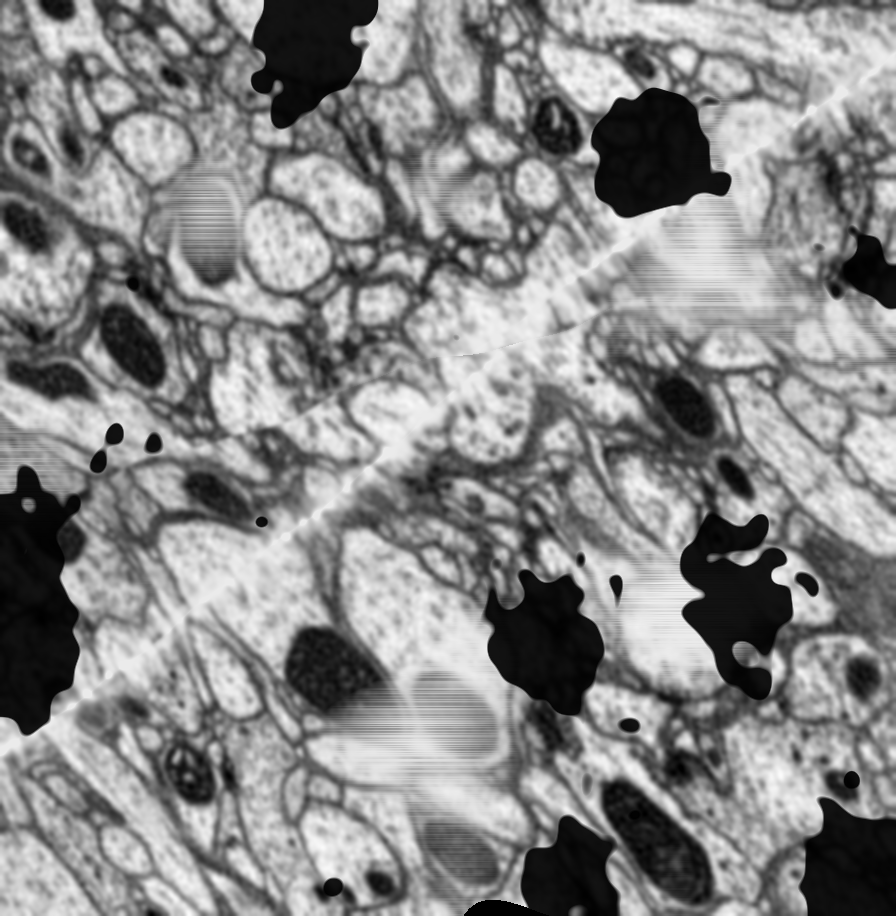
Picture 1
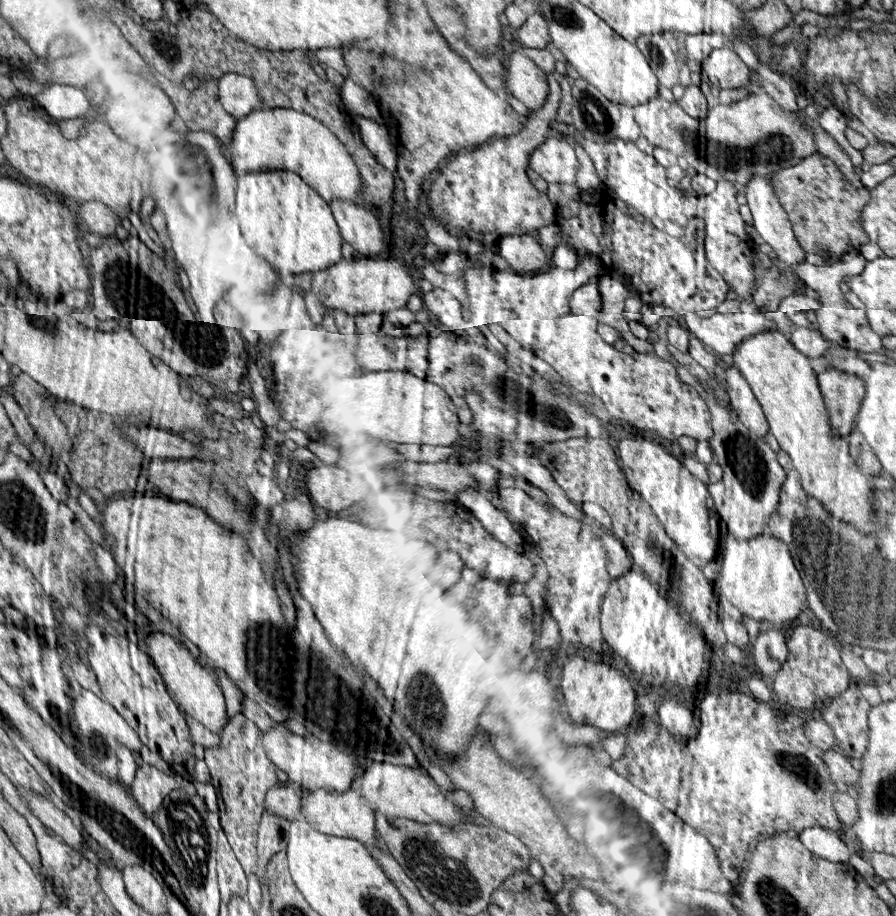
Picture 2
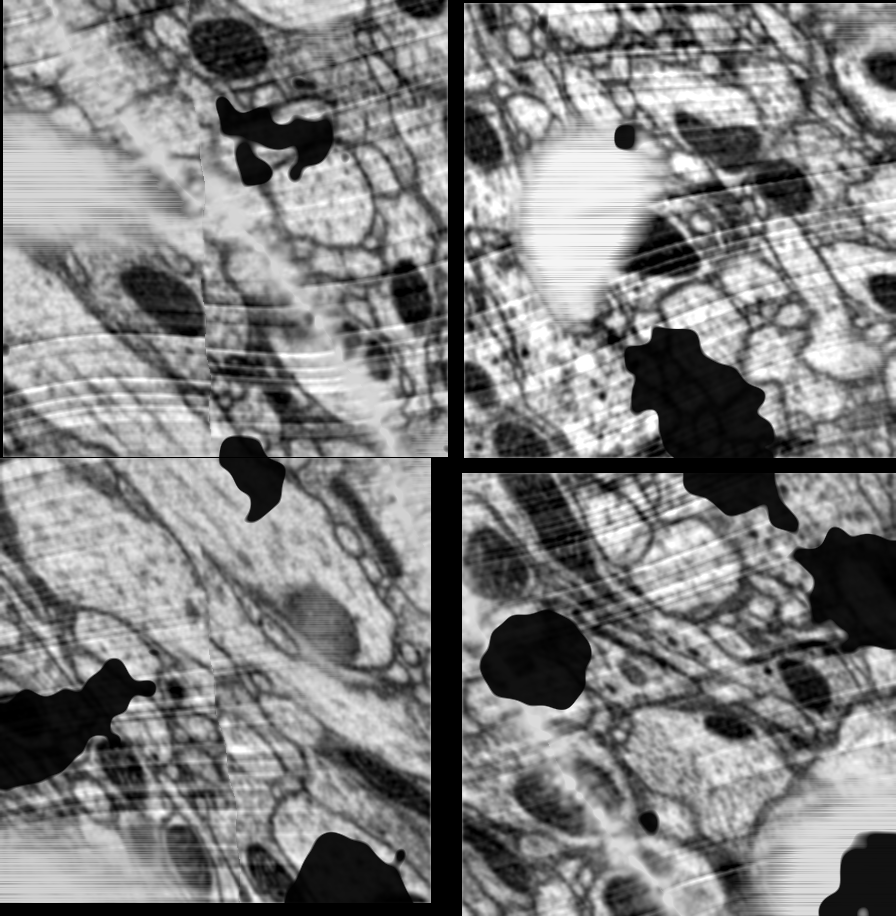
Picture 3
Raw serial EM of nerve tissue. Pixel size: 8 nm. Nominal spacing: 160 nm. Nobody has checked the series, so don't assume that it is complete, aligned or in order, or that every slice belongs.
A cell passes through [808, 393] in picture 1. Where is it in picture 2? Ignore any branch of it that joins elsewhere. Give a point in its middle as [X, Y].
[843, 393]

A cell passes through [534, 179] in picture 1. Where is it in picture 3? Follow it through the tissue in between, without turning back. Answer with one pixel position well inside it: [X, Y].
[527, 114]

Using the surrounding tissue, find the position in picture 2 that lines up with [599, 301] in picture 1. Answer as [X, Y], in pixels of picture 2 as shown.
[624, 294]

